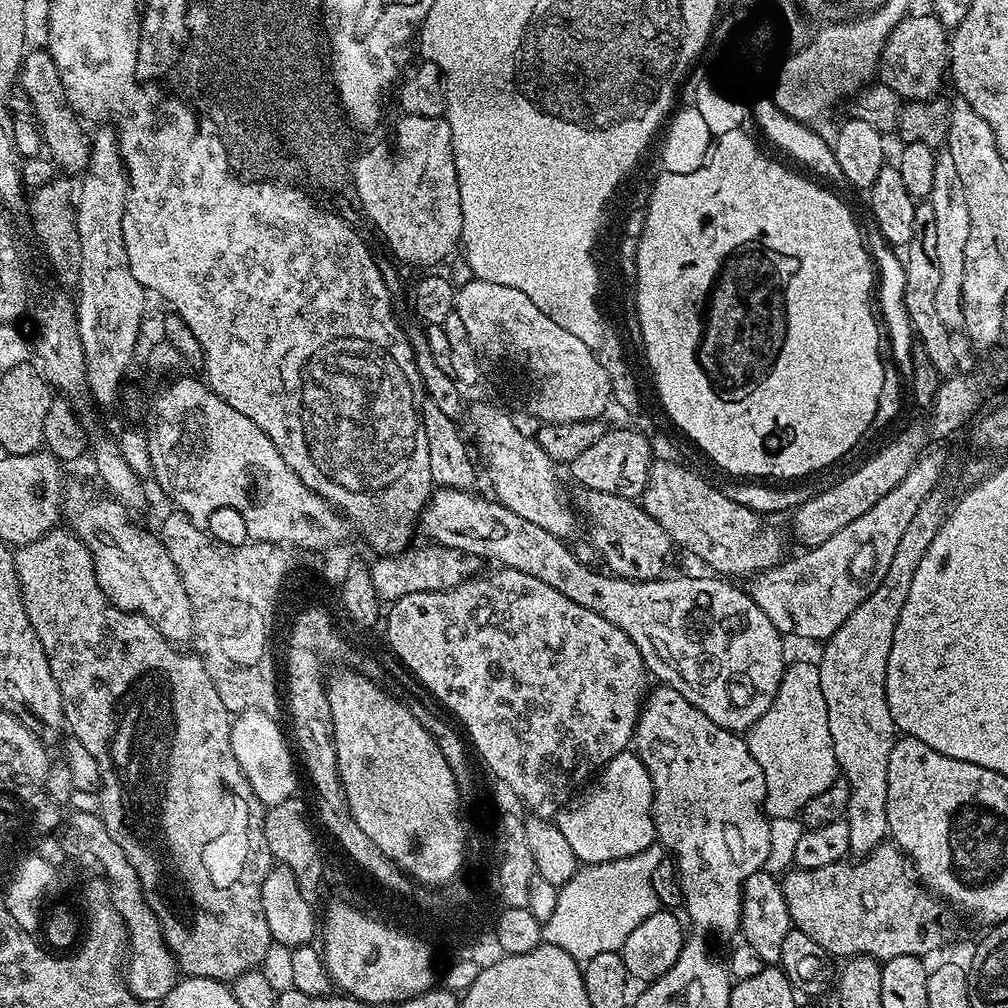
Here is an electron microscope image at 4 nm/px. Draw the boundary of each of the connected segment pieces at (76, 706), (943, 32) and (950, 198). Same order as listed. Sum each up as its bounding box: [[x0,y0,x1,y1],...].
[[14,526,274,982],[878,16,950,102],[930,150,970,330]]

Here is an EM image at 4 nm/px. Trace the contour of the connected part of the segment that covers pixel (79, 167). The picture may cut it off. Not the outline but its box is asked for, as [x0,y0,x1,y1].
[18,48,92,173]

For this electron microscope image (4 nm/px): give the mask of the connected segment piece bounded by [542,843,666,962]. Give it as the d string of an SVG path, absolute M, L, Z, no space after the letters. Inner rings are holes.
M654 843L638 854L630 854L630 858L618 858L610 862L578 867L573 877L558 888L558 906L554 906L554 914L550 914L550 918L542 924L543 939L566 950L566 954L570 954L577 962L595 958L598 954L619 952L626 938L630 938L630 933L660 908L658 898L654 894L652 879L658 862L665 858L665 849L659 843Z

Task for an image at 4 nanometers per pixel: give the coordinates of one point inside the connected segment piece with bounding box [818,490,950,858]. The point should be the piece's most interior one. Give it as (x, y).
(852, 668)

